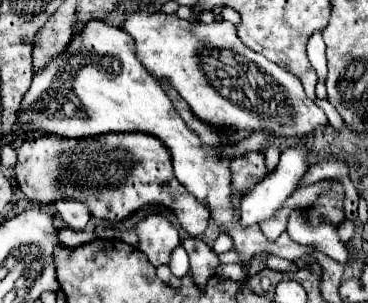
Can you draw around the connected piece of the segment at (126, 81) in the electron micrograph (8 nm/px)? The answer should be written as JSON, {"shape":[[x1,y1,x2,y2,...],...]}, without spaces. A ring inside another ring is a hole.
{"shape":[[99,20,87,22,85,30,73,36,65,52,57,60,49,62,43,72,33,76,31,88,23,96,17,118,21,120,21,124,31,122,33,130,59,134,65,138,87,138,107,132,143,132,159,138,171,154,175,178,199,202,203,202,209,208,211,218,221,228,221,232,231,236,233,250,239,254,239,264,243,266,243,272,247,276,251,260,255,256,273,254,285,260,297,260,315,250,293,242,287,232,283,232,275,242,271,242,263,236,257,224,249,228,241,226,233,206,229,164,233,158,245,156,253,150,265,150,267,146,265,136,253,134,251,138,239,142,233,148,231,146,207,148,199,140,199,136,181,120,179,112,175,110,163,86,155,82,155,78,135,58,135,42,131,42,131,36,121,28,113,28]]}

